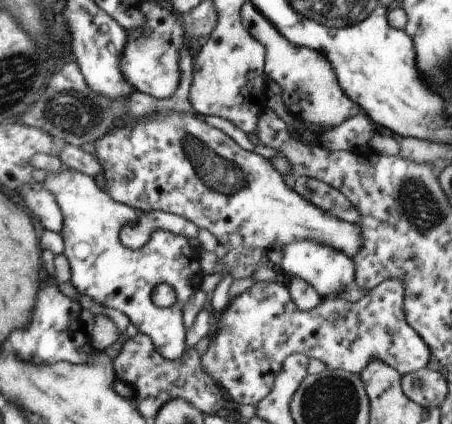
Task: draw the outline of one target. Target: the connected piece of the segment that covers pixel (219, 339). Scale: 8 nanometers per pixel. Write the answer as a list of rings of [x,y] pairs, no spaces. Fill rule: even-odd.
[[[382,276],[376,278],[364,297],[354,303],[334,296],[326,297],[316,308],[299,311],[291,301],[287,282],[255,282],[250,289],[235,297],[218,317],[219,326],[209,341],[208,349],[201,356],[201,364],[204,365],[204,371],[232,397],[232,402],[255,406],[271,392],[271,385],[279,374],[284,359],[294,353],[319,359],[327,369],[345,370],[356,375],[372,360],[379,360],[400,375],[419,372],[428,365],[431,353],[423,339],[407,325],[406,315],[403,314],[404,295],[405,287],[401,280]]]

